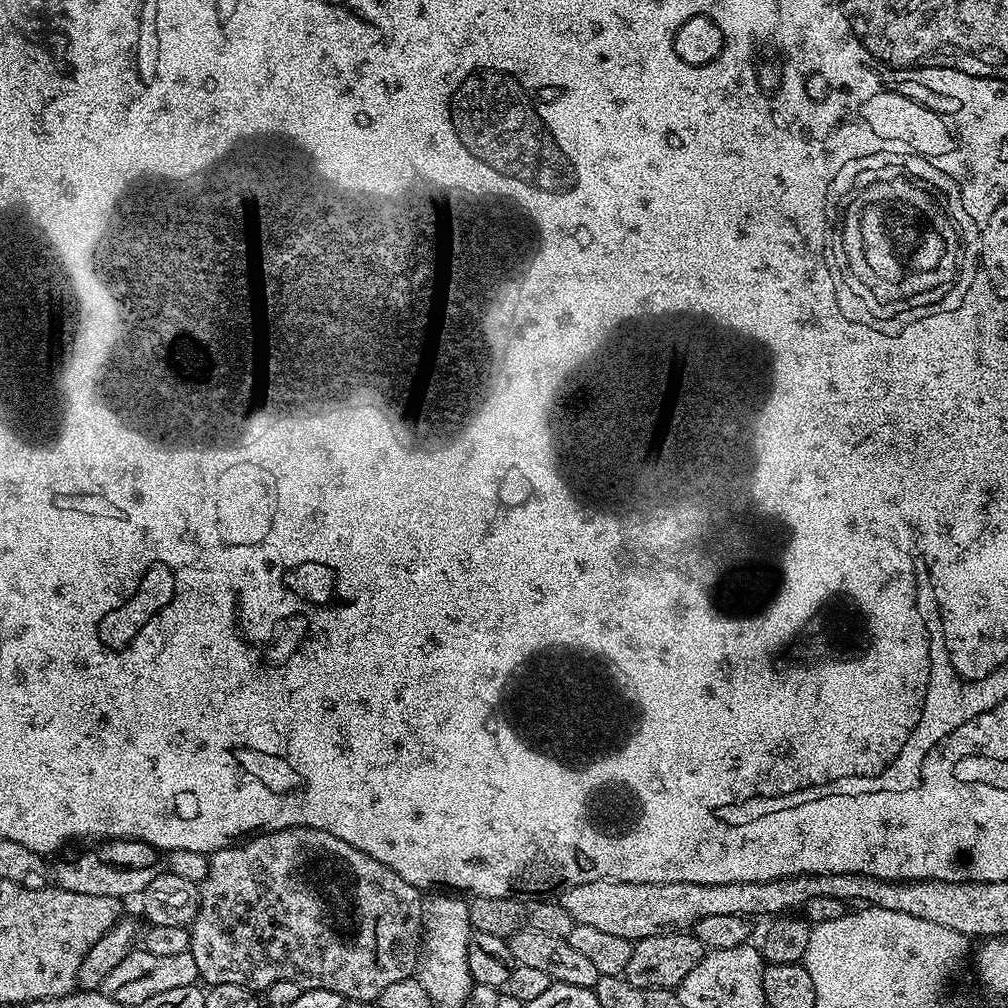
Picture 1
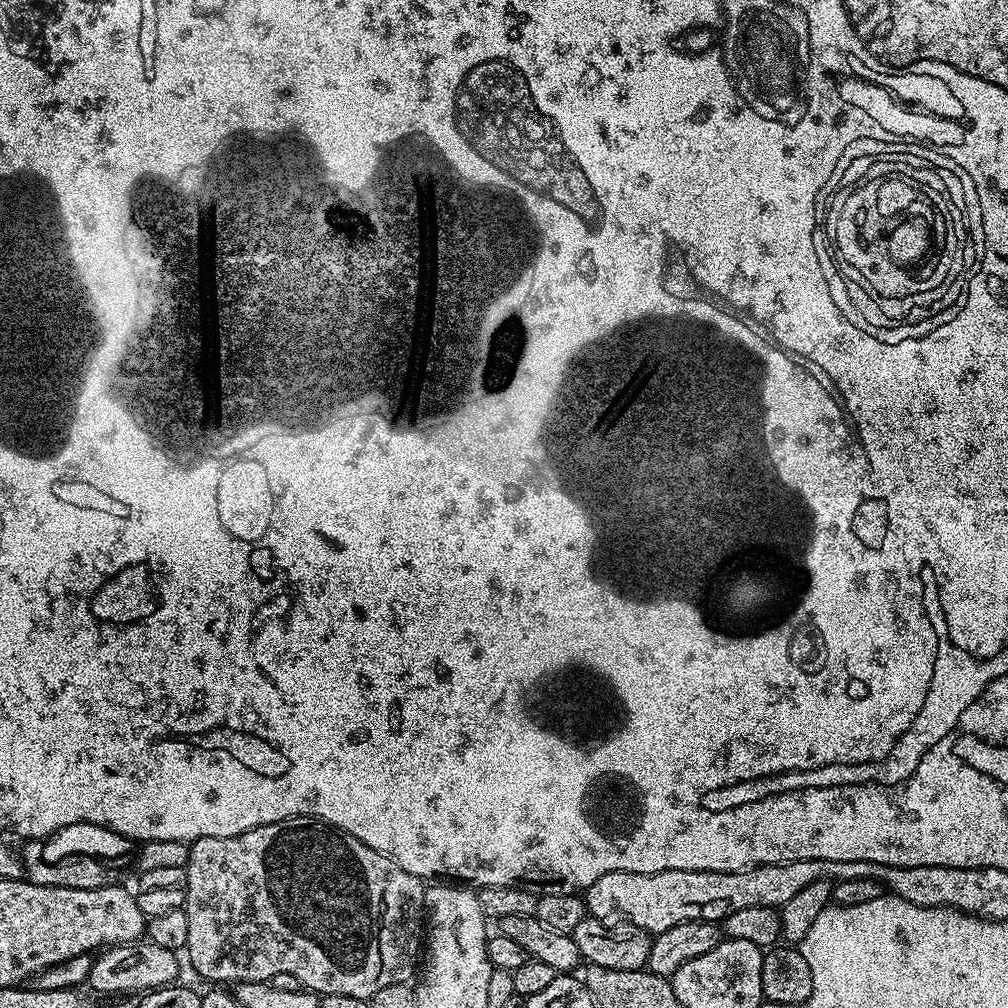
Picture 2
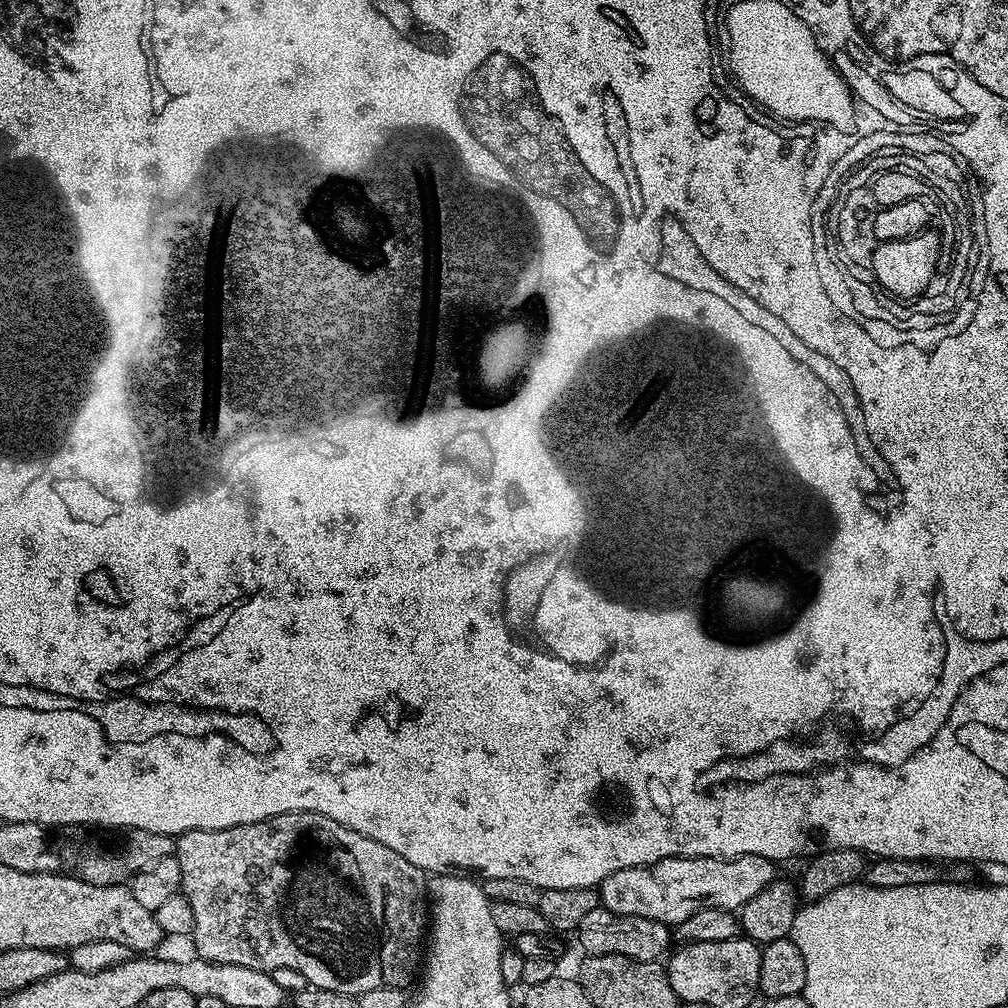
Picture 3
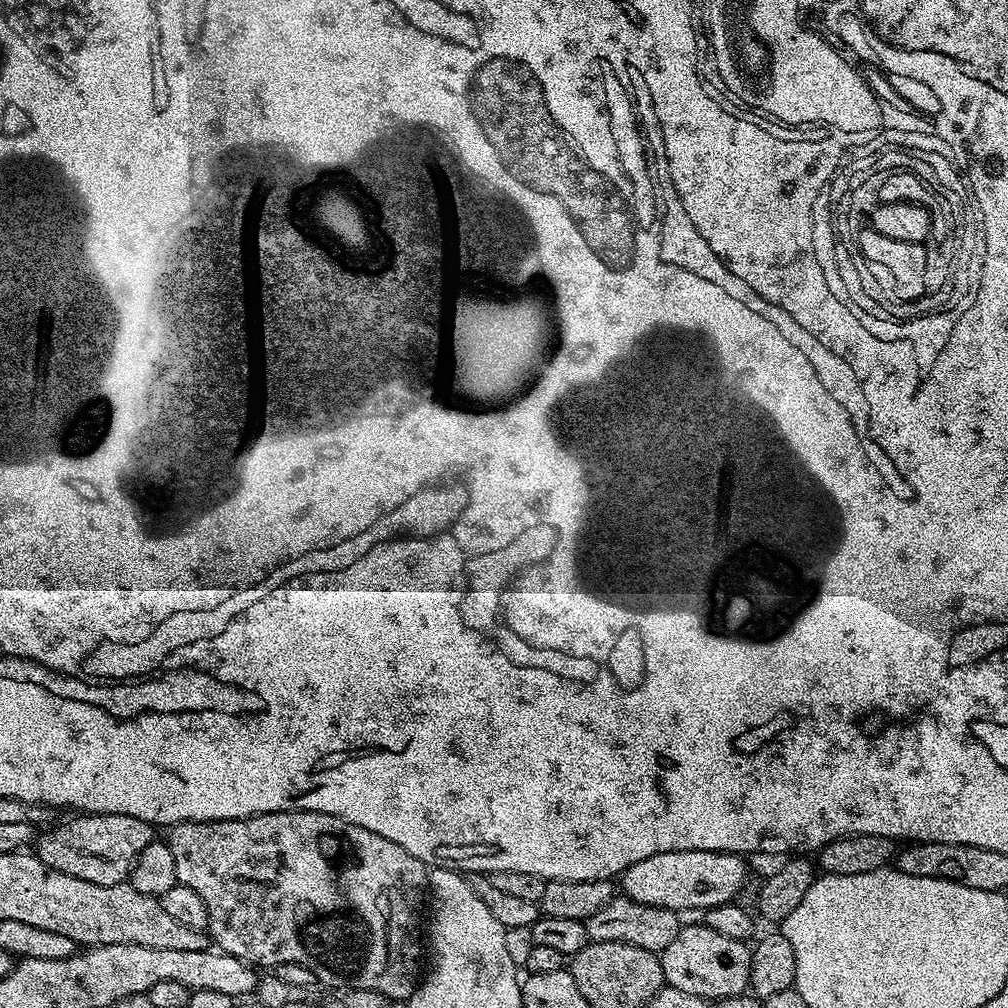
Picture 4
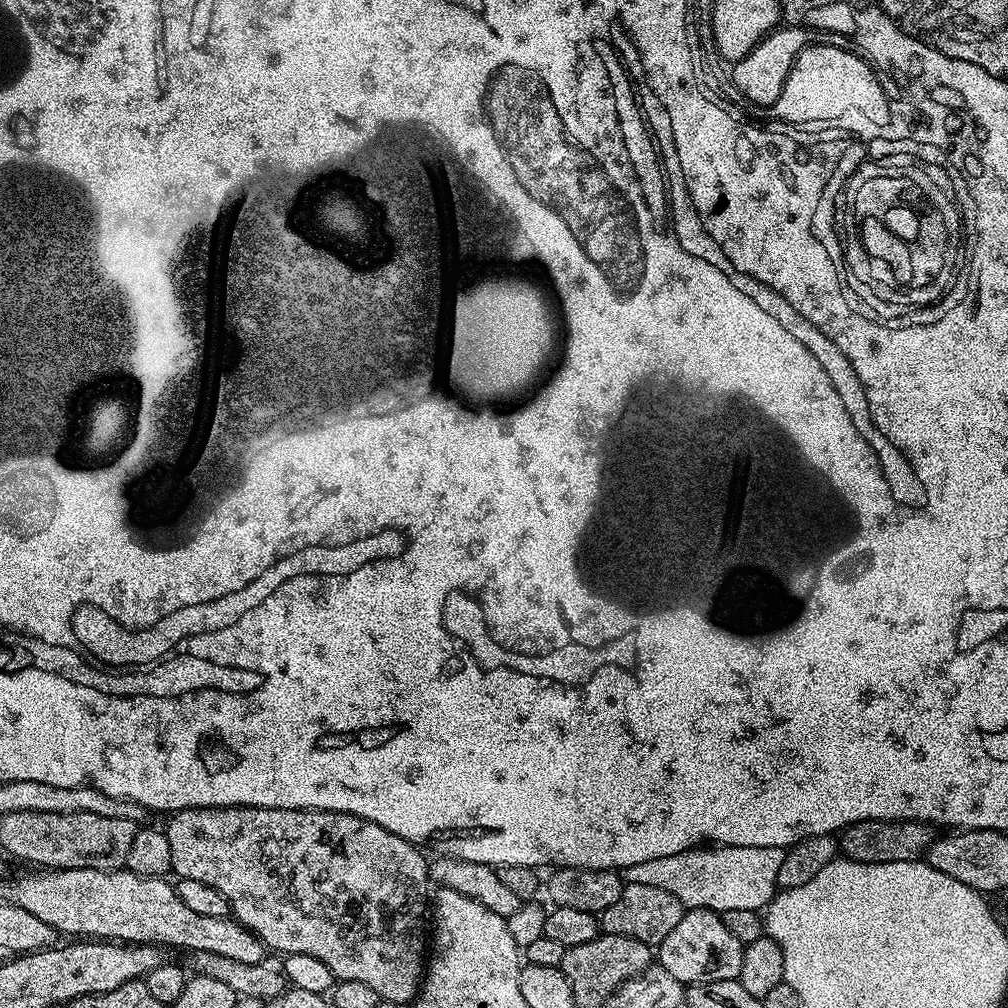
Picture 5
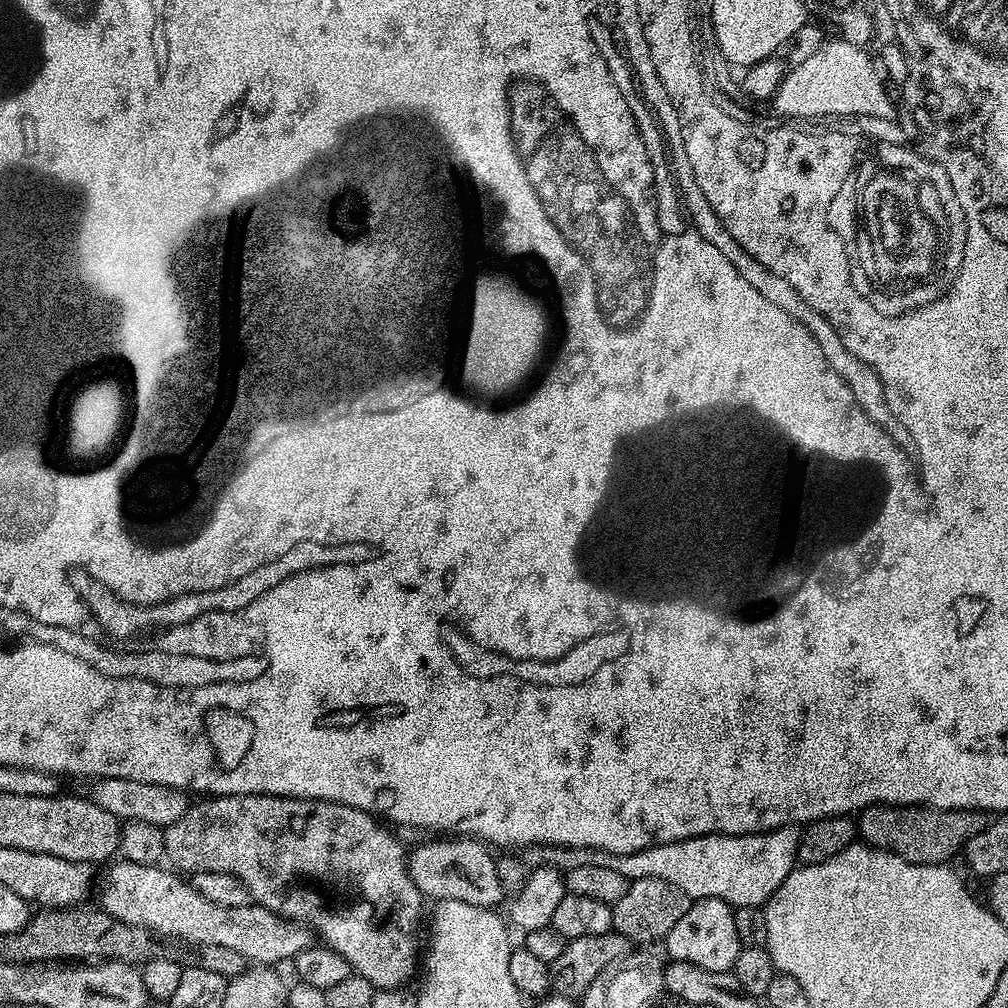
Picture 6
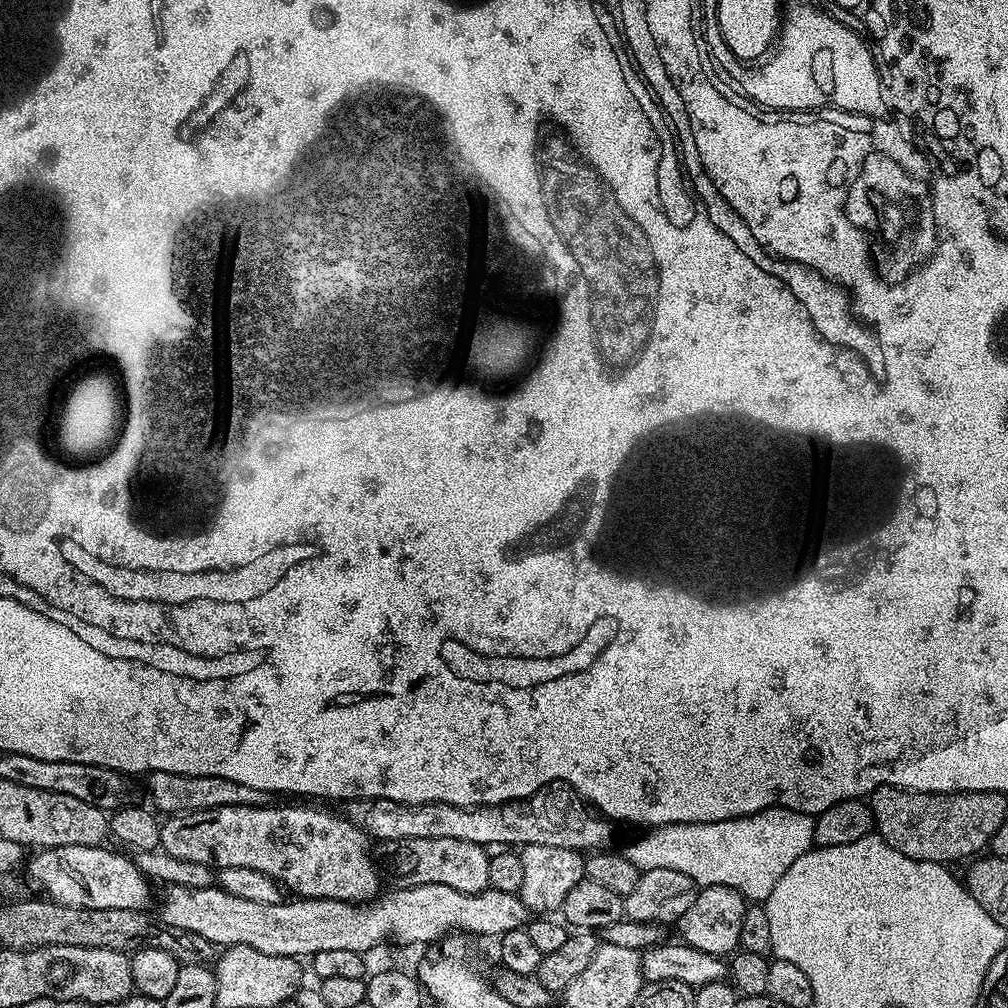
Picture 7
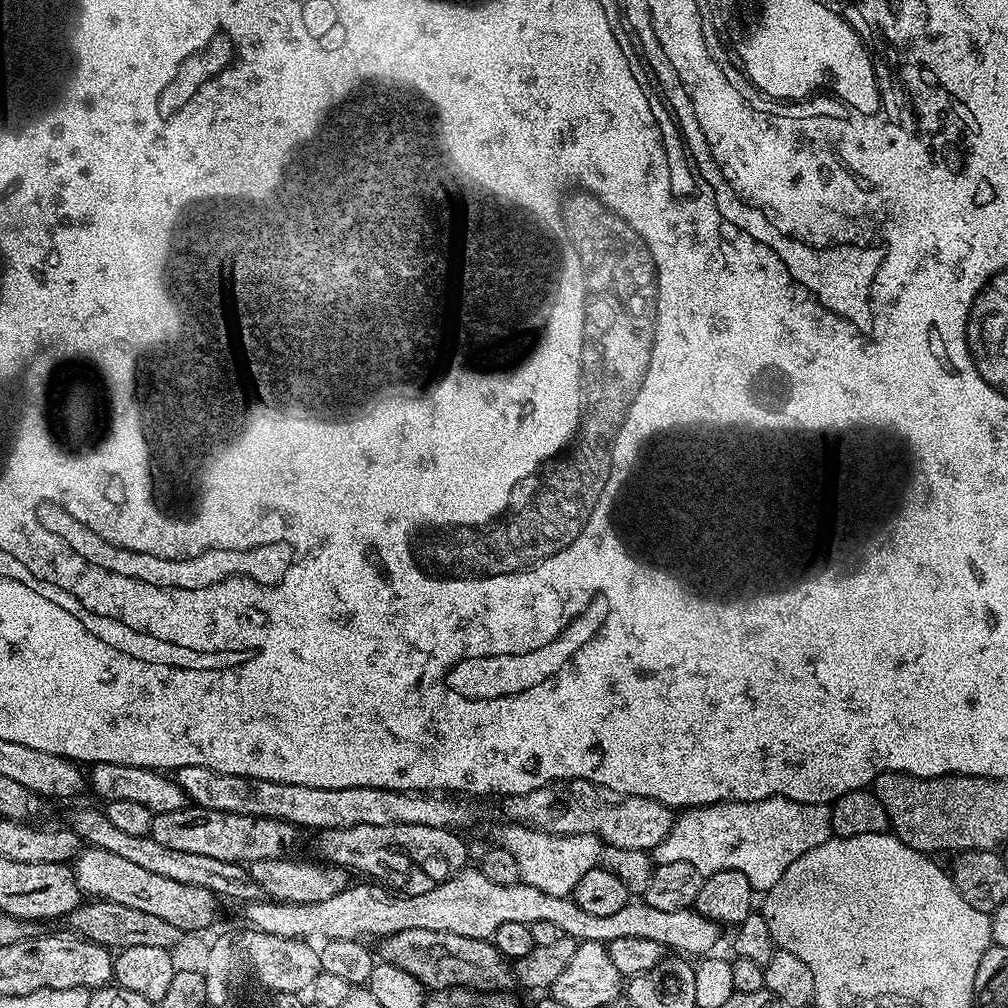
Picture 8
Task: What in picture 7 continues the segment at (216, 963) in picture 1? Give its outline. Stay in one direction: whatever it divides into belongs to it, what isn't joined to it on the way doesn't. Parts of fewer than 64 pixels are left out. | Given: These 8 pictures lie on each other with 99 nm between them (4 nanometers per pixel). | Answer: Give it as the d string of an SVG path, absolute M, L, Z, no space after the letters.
M269 802L263 806L218 806L214 810L198 810L167 817L160 826L160 848L174 858L202 862L216 870L230 866L250 866L250 870L265 872L281 889L288 891L289 888L292 891L289 893L296 898L349 902L375 900L381 891L381 869L374 859L373 841L367 834L339 811L331 812L328 809L331 807L317 806L312 802L288 803L292 804Z

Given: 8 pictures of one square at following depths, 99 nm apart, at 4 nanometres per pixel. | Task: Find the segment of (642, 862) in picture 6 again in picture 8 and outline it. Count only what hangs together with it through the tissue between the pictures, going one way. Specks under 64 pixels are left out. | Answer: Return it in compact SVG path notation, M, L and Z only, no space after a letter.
M771 796L758 802L728 800L724 804L683 809L673 819L670 834L658 842L650 855L656 864L690 862L690 866L704 877L718 870L738 870L738 874L746 874L746 878L750 878L753 890L763 894L774 886L774 882L778 882L778 878L782 878L782 874L786 874L790 862L798 862L802 854L814 850L814 846L822 846L822 842L832 839L833 835L832 809L827 804L803 804L781 796Z

